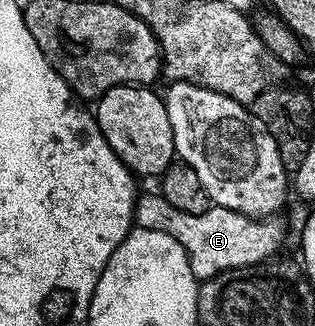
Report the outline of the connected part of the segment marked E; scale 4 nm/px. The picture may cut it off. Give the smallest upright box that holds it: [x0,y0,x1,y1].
[135,192,288,281]

